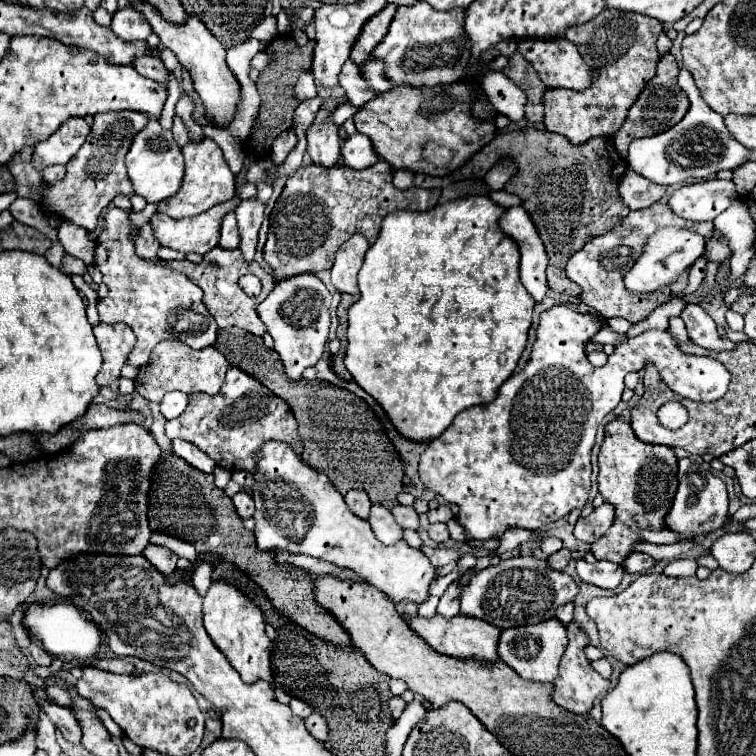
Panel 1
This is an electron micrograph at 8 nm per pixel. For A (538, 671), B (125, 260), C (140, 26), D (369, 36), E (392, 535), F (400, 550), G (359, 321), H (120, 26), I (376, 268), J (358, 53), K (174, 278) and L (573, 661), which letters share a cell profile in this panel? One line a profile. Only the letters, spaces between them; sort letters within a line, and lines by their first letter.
A
B K
C H
D J
E
F
G I
L

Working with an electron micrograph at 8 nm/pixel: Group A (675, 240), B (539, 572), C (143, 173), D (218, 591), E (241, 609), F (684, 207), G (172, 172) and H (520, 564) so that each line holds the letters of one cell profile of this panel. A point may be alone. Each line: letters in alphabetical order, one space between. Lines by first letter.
A
B H
C G
D E
F

